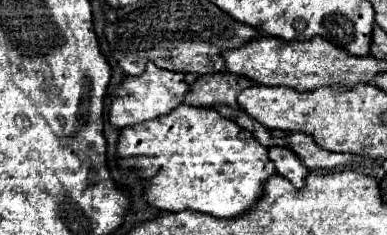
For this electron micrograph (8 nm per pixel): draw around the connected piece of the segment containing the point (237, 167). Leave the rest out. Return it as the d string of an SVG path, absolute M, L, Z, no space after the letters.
M178 104L172 114L148 120L136 128L124 128L118 138L118 166L126 172L136 170L138 178L146 184L146 202L158 210L180 212L194 210L212 214L216 218L232 218L250 210L262 196L264 182L276 172L268 158L268 148L262 146L250 132L240 128L236 122L222 118L212 108L198 108Z

